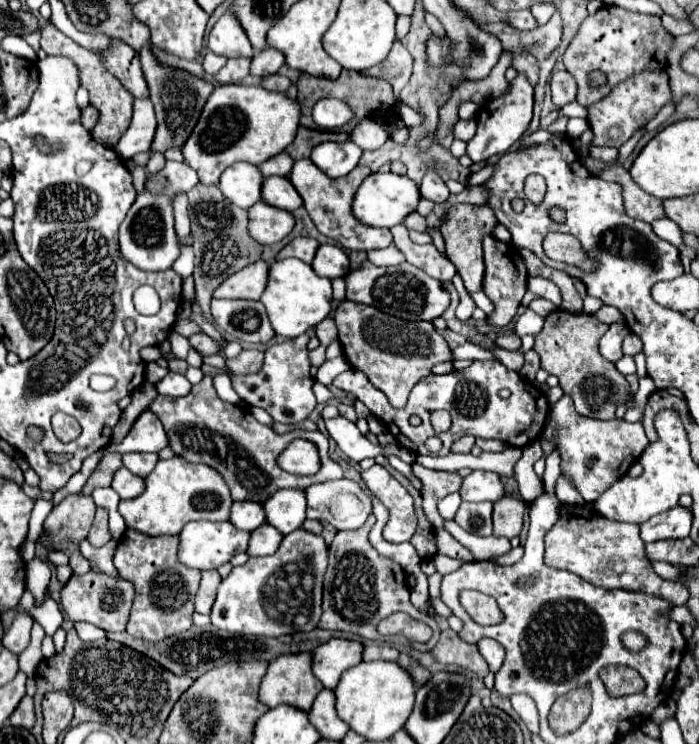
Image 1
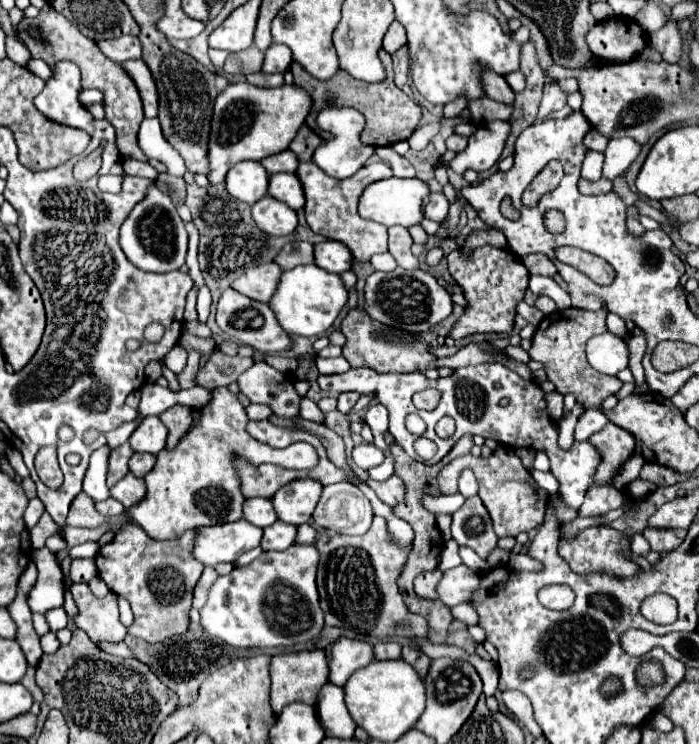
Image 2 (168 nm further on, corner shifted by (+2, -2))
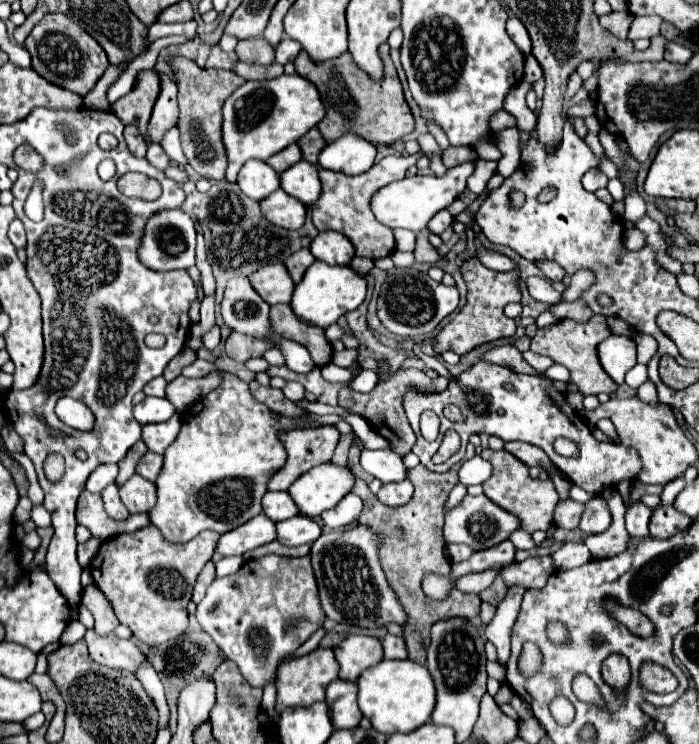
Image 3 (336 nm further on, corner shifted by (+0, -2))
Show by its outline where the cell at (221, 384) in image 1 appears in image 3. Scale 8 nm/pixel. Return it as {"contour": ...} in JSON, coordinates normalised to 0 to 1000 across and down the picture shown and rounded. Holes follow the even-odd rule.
{"contour":[[[210,532],[202,543],[196,543],[190,548],[190,559],[199,570],[233,567],[247,554],[250,554],[250,548],[245,546],[245,540],[239,535],[222,535],[222,532]]]}

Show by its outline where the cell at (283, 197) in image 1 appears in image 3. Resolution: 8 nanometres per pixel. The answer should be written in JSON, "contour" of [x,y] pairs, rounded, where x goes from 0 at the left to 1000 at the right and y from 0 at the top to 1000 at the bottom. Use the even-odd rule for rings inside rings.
{"contour":[[[436,215],[419,220],[413,228],[402,234],[402,253],[413,263],[431,269],[436,277],[445,277],[459,261],[454,226],[448,220],[439,220]]]}

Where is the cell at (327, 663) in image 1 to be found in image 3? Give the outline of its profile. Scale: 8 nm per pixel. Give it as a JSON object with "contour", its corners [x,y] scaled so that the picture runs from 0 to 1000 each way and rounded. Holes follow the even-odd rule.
{"contour":[[[496,855],[476,871],[476,876],[488,895],[485,911],[502,917],[508,917],[519,901],[536,895],[548,884],[545,863],[534,855]]]}

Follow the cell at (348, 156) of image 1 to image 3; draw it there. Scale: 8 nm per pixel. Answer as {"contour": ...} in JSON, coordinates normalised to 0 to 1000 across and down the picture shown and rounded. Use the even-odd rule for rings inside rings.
{"contour":[[[494,177],[488,185],[471,191],[462,199],[462,204],[456,207],[456,220],[468,228],[508,237],[534,223],[536,207],[539,199],[534,194],[528,194],[508,177]]]}

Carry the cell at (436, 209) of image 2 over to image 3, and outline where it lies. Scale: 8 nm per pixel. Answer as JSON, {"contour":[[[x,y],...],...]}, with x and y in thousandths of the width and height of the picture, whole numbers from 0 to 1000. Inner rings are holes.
{"contour":[[[628,282],[628,285],[614,296],[611,306],[614,306],[614,312],[619,312],[619,315],[634,315],[634,312],[645,304],[645,298],[648,298],[648,290],[645,290],[639,282]]]}

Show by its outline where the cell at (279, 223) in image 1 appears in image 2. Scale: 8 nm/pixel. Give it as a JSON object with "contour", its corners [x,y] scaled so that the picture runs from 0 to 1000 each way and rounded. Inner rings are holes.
{"contour":[[[379,263],[362,274],[362,296],[379,315],[388,317],[411,317],[425,306],[422,282],[388,263]]]}

